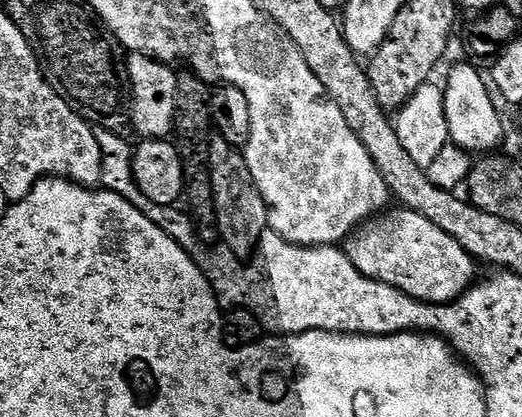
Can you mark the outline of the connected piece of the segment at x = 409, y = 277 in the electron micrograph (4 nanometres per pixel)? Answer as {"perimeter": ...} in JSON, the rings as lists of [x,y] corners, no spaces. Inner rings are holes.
{"perimeter":[[[403,206],[394,208],[373,216],[352,233],[346,244],[350,262],[366,278],[386,282],[423,304],[451,304],[459,299],[477,279],[477,261],[430,218]]]}

